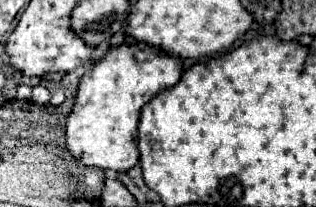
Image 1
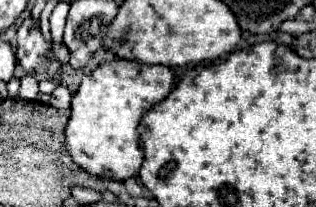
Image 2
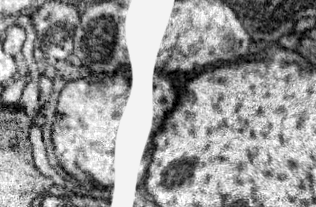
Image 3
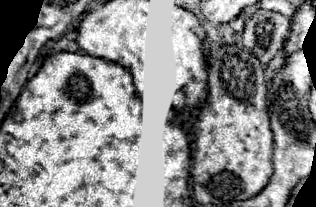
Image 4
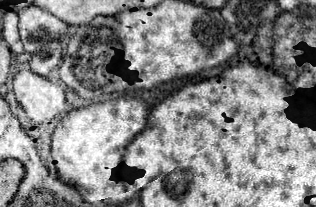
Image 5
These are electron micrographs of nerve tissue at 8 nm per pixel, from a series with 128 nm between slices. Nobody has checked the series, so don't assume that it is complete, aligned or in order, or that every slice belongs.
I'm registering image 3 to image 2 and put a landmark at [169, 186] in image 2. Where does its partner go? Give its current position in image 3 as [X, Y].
[176, 187]

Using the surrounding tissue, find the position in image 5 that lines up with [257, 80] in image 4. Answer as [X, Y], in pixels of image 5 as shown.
[96, 26]

